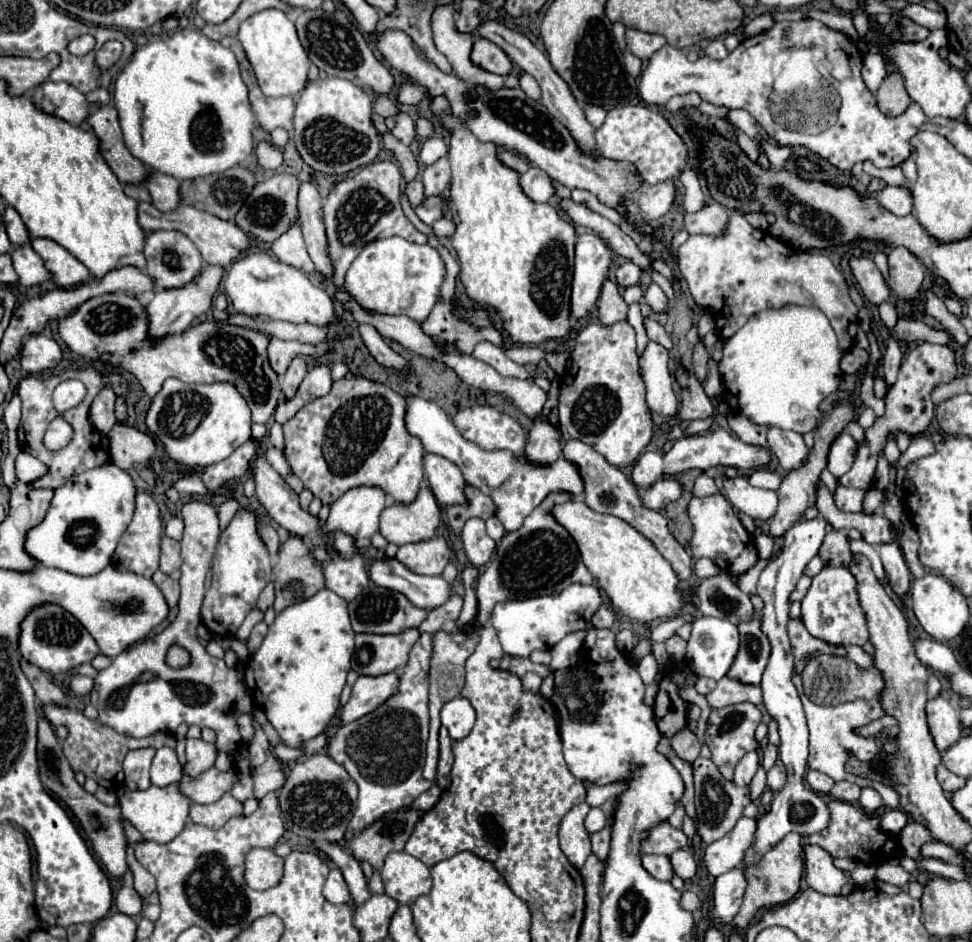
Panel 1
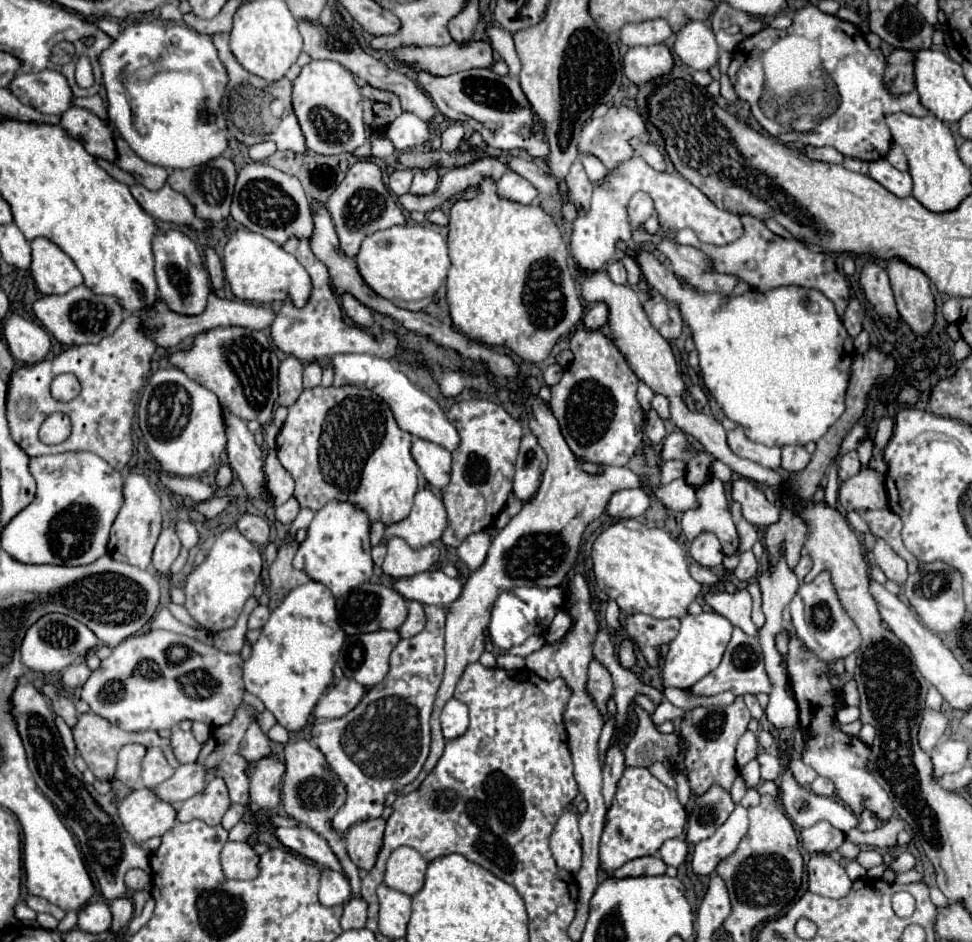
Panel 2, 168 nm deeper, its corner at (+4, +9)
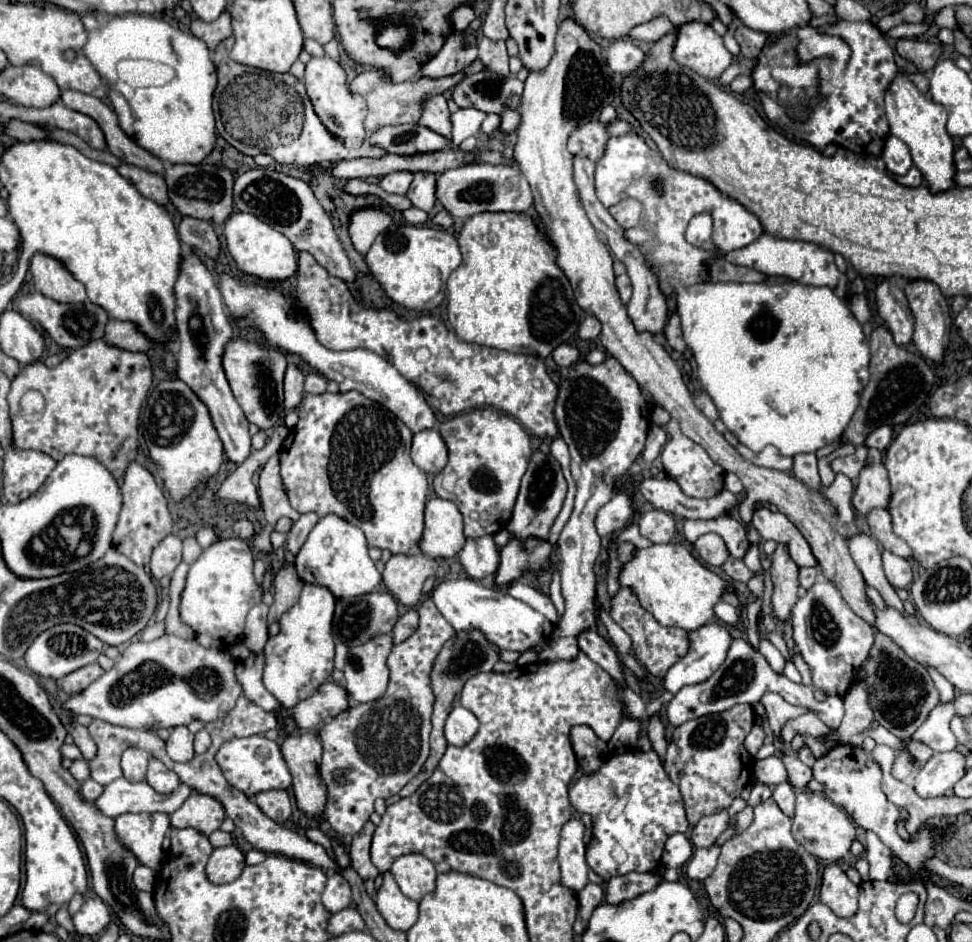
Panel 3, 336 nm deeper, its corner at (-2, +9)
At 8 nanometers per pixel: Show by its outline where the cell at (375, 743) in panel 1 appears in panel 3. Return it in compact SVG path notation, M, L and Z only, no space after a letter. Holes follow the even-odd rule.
M424 599L418 605L420 625L414 635L404 643L394 645L388 667L390 685L382 699L374 703L352 705L346 713L334 717L320 729L320 741L324 747L320 775L328 787L328 805L324 811L332 829L346 837L356 835L374 813L374 801L378 797L396 795L408 781L416 777L430 753L430 715L434 709L434 693L430 687L430 673L442 645L456 633L454 627L442 617L432 599ZM334 771L344 771L348 783L338 783Z

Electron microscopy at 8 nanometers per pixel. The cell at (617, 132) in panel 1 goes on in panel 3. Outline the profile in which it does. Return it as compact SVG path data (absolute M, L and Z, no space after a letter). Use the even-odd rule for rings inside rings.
M602 121L586 123L578 131L574 131L574 135L570 137L568 151L572 155L580 155L590 161L598 161L604 155L606 143L610 139L608 127L610 127L610 123L602 123Z

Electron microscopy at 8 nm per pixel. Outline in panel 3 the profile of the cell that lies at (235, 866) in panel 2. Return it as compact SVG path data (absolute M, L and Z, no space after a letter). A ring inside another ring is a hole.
M228 845L214 849L206 873L214 883L230 883L242 875L244 867L246 867L246 855L236 845Z

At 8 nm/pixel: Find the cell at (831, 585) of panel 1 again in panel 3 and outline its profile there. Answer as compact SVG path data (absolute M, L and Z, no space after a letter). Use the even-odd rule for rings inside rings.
M830 581L814 583L806 595L796 601L792 609L792 625L796 649L814 671L814 687L828 695L842 697L850 689L862 661L868 657L874 643L872 627L852 613Z

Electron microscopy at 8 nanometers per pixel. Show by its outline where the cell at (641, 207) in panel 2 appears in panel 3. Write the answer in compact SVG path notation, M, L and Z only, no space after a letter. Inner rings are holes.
M626 199L614 207L608 209L612 213L612 217L624 227L624 229L632 229L638 227L642 221L642 203L636 199Z

